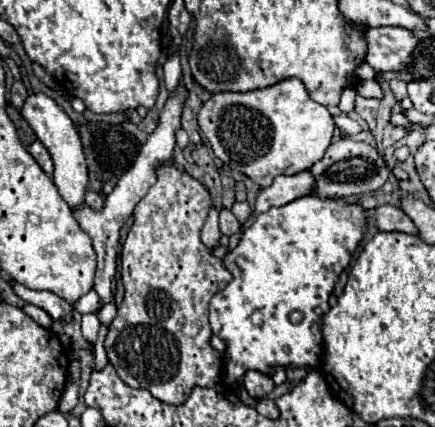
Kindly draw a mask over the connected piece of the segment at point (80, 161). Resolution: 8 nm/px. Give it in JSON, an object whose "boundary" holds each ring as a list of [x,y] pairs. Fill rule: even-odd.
{"boundary":[[[43,93],[29,95],[23,109],[21,109],[21,115],[31,125],[37,139],[49,151],[49,155],[53,159],[53,165],[55,165],[53,181],[55,181],[55,185],[59,189],[59,195],[65,199],[65,203],[71,207],[71,211],[75,211],[77,207],[83,205],[83,199],[85,199],[85,193],[87,193],[87,163],[85,163],[79,133],[77,133],[73,121],[51,97],[47,97]]]}

